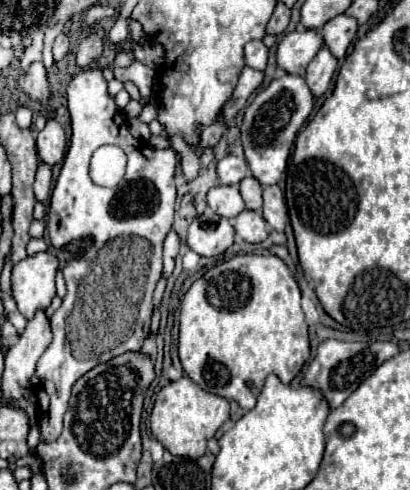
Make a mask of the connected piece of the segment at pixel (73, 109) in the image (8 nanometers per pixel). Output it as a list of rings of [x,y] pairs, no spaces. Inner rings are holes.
[[[101,69],[81,71],[67,85],[67,109],[71,115],[71,141],[69,151],[63,161],[61,173],[55,181],[49,209],[47,209],[47,233],[53,247],[61,249],[71,245],[73,241],[89,239],[91,245],[77,257],[69,257],[63,267],[63,277],[67,283],[67,295],[63,297],[63,305],[51,317],[53,343],[37,361],[37,371],[33,377],[33,393],[39,405],[39,429],[41,441],[53,441],[55,435],[61,435],[63,415],[69,405],[69,391],[73,383],[93,369],[99,363],[105,363],[117,355],[127,351],[141,351],[143,341],[149,337],[149,325],[153,315],[153,289],[161,279],[161,253],[163,241],[171,231],[173,223],[173,205],[175,205],[175,151],[163,149],[157,151],[145,141],[137,141],[125,123],[121,123],[123,113],[115,107],[113,97],[107,93],[107,81]],[[101,145],[117,145],[127,155],[127,171],[119,185],[113,189],[99,187],[89,177],[89,159],[95,149]]]

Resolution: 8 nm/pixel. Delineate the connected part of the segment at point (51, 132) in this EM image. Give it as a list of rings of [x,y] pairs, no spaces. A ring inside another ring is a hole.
[[[49,119],[47,125],[37,133],[37,151],[43,163],[55,165],[65,155],[65,133],[55,119]]]

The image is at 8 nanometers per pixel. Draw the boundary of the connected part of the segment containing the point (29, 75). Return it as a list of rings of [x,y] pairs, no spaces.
[[[41,61],[31,63],[31,67],[25,73],[25,79],[21,83],[21,89],[37,101],[45,101],[49,97],[49,83],[47,83],[47,73]]]

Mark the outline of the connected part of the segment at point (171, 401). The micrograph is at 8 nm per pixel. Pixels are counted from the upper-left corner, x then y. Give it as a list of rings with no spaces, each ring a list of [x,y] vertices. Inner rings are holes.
[[[187,375],[179,381],[167,383],[155,399],[155,409],[151,411],[151,433],[157,441],[171,453],[179,457],[199,459],[207,451],[207,441],[215,431],[229,419],[229,401],[203,391]]]

